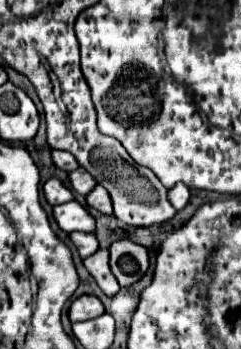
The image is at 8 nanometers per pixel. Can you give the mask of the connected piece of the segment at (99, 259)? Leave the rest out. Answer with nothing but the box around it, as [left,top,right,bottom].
[83,250,119,296]

